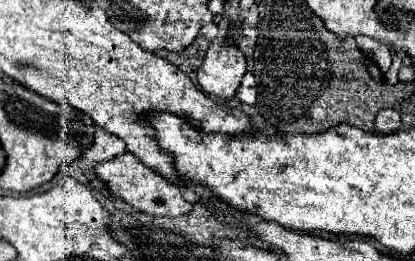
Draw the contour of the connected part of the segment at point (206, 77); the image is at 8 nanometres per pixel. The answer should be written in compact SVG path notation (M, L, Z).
M220 17L218 35L210 43L210 49L206 51L202 67L198 69L200 87L208 95L222 97L222 99L234 97L234 93L240 87L240 81L246 73L244 53L236 45L226 47L228 25L230 25L230 21L226 17Z

